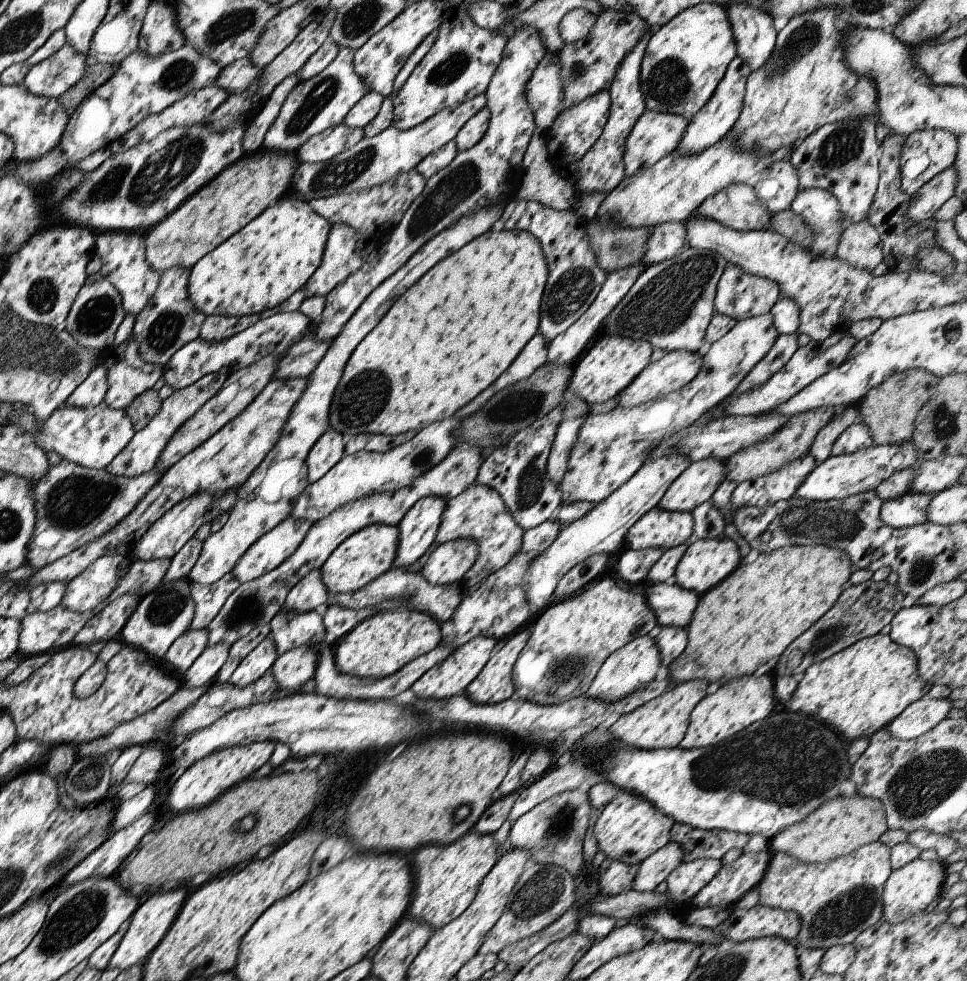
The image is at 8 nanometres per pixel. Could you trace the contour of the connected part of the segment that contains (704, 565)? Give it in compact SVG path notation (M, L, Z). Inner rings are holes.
M722 536L720 538L706 538L696 540L688 546L675 571L676 584L682 589L692 590L696 594L703 595L708 590L723 582L741 564L740 550L738 544Z

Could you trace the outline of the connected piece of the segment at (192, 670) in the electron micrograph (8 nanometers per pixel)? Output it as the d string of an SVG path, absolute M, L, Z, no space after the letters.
M224 642L207 647L181 677L181 685L184 688L206 686L218 675L219 670L228 660L230 648L231 646L224 644Z

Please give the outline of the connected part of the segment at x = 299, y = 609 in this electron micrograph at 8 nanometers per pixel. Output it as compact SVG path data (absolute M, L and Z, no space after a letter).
M320 569L306 574L293 590L290 590L283 609L296 614L304 614L304 612L312 612L312 610L321 610L328 603L327 588L322 582Z

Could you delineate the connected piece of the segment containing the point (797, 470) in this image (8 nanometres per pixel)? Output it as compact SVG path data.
M811 455L798 458L794 464L782 466L768 476L746 480L736 486L731 496L730 514L734 516L742 506L774 506L776 502L794 497L794 492L808 478L808 474L819 466Z

